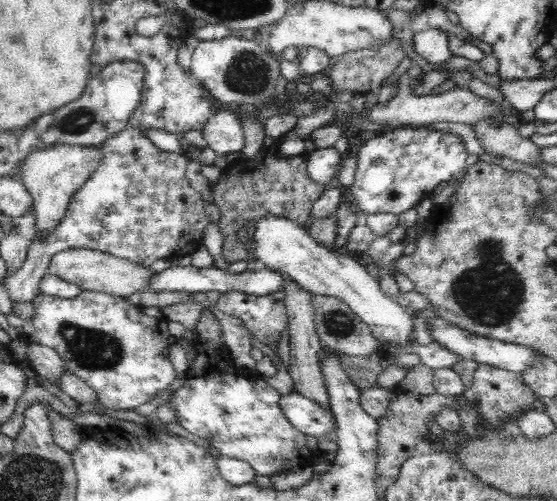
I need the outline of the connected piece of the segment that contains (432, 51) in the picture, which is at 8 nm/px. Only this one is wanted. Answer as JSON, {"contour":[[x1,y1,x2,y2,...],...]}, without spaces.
{"contour":[[429,28,414,35,416,53,432,63,437,70,449,71,449,60,456,56,449,49,449,35,437,28]]}

